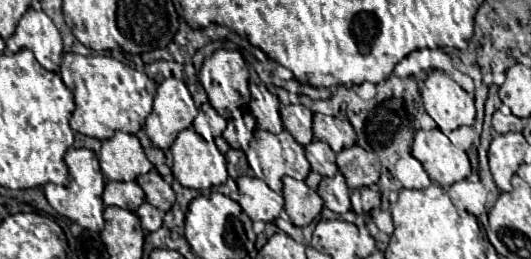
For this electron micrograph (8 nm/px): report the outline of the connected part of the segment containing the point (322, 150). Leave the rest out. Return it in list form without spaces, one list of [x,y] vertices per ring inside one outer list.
[[[312,139],[312,143],[306,145],[304,149],[306,149],[306,159],[310,161],[314,173],[322,177],[332,177],[338,173],[336,153],[330,149],[330,145],[326,145],[324,141]]]

